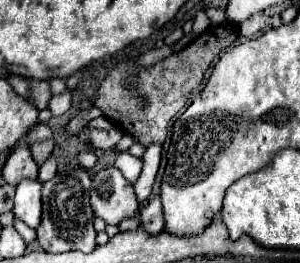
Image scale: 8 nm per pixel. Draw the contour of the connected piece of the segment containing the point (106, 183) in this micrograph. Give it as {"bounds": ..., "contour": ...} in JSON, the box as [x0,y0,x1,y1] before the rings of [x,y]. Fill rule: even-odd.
{"bounds":[90,167,138,225],"contour":[[[116,167],[102,169],[94,175],[90,187],[90,203],[96,217],[112,225],[134,217],[138,211],[138,199],[132,183],[128,183]]]}

